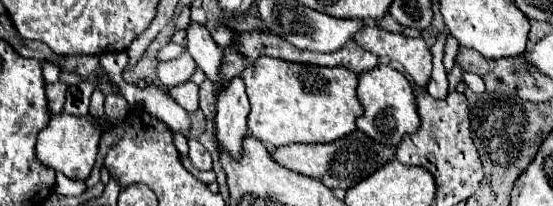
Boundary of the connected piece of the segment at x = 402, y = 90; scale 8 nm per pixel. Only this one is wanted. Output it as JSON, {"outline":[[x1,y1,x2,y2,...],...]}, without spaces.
{"outline":[[376,65,374,69,360,73,356,91,358,91,358,101,364,107,364,115,356,121,356,125,372,139,378,139,380,143,396,147,402,135,414,133,418,129,414,91,408,79,402,73,394,71,390,65]]}

